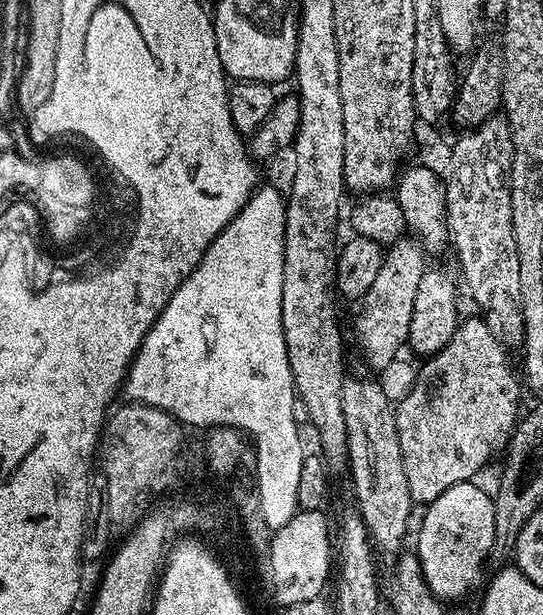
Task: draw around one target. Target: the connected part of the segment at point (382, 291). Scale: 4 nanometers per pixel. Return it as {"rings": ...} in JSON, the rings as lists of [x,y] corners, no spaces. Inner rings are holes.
{"rings":[[[404,236],[399,242],[387,247],[384,254],[384,263],[380,266],[378,276],[374,284],[365,292],[360,315],[356,318],[356,342],[364,353],[364,358],[376,370],[384,370],[396,358],[396,353],[408,341],[410,332],[410,316],[414,312],[414,295],[418,292],[418,280],[422,280],[426,269],[426,255],[419,245],[411,237]]]}

